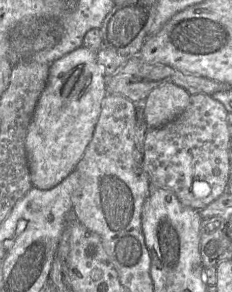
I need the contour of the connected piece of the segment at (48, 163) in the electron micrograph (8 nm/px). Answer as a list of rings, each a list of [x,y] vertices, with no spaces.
[[[80,47],[50,65],[47,86],[34,111],[26,136],[26,151],[33,187],[48,190],[61,183],[77,166],[89,145],[106,96],[105,75],[97,61],[97,51]]]

